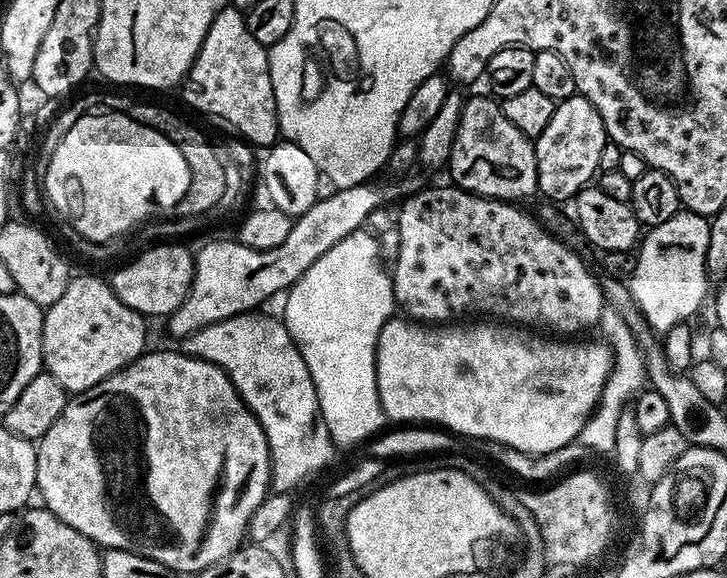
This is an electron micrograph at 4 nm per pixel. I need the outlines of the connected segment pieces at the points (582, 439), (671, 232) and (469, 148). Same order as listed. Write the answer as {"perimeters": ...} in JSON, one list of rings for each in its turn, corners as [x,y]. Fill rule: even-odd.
{"perimeters":[[[[611,306],[604,307],[600,315],[598,328],[599,331],[602,330],[608,335],[606,343],[612,350],[610,383],[602,395],[600,395],[600,403],[597,404],[592,411],[592,415],[589,416],[587,422],[582,426],[578,444],[581,444],[584,448],[593,448],[596,452],[611,454],[614,450],[614,438],[618,434],[618,418],[626,411],[626,405],[629,401],[645,387],[646,369],[641,349],[634,346],[634,334],[628,329],[628,324],[625,323],[622,312]]],[[[681,210],[669,221],[659,223],[643,235],[634,256],[635,270],[628,279],[628,285],[633,305],[653,333],[663,334],[674,326],[691,321],[691,316],[703,304],[710,287],[705,270],[709,226],[707,217]]],[[[488,96],[465,99],[452,157],[446,165],[447,171],[452,171],[451,183],[464,192],[486,196],[489,200],[524,202],[520,200],[536,196],[538,192],[535,143],[506,118],[503,107]]]]}

